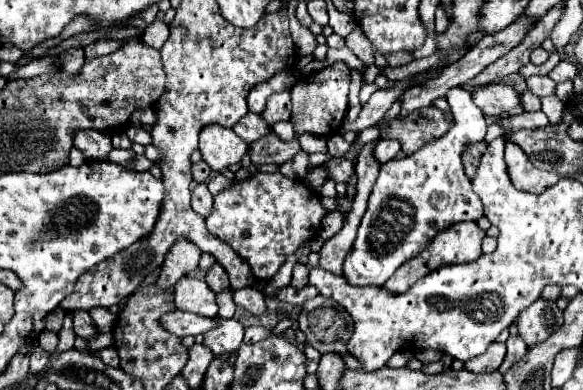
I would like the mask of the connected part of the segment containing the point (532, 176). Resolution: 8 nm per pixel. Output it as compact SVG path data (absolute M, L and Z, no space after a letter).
M506 139L506 165L514 187L528 193L544 193L544 189L548 189L562 177L562 175L548 175L546 171L536 169L528 161L528 155L522 153L520 145L512 145L512 141L508 139Z

